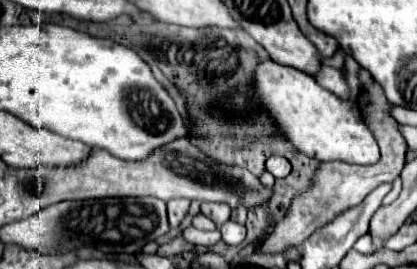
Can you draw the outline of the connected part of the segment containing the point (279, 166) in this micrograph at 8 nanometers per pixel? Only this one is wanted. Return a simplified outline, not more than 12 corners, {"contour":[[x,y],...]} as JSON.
{"contour":[[272,155],[266,161],[268,169],[276,179],[290,173],[288,159]]}

